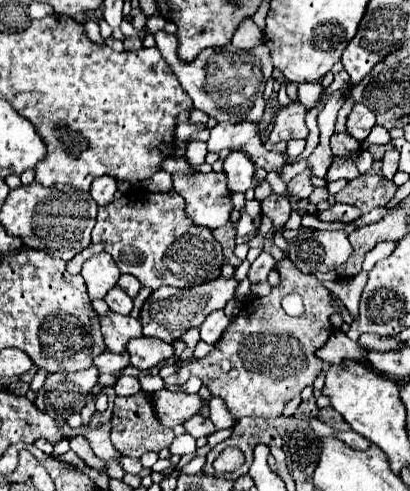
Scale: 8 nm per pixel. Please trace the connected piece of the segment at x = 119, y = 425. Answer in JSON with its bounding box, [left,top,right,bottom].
[112,390,174,458]

